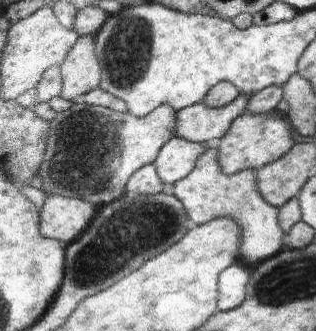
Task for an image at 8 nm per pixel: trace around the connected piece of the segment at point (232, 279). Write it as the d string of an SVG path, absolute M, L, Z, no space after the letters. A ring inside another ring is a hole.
M241 265L229 267L225 275L221 275L221 307L219 311L231 311L240 307L245 299L245 287L249 283L249 271Z

